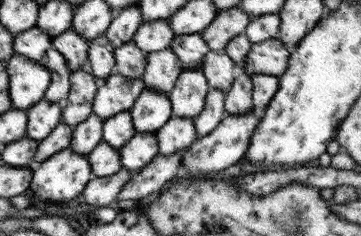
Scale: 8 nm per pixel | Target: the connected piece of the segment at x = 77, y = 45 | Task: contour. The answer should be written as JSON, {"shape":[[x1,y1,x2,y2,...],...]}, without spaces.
{"shape":[[67,29,61,35,53,37,51,48,63,55,70,72,86,68,88,42,83,37,79,37,72,29]]}

